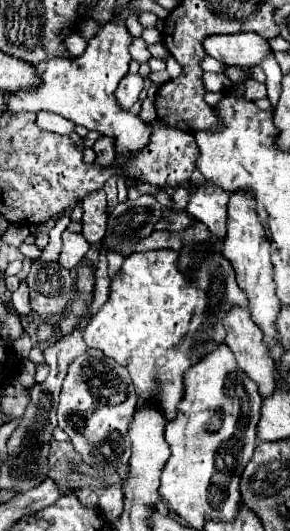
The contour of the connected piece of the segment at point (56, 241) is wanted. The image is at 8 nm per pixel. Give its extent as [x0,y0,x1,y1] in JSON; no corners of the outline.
[41,205,75,263]

